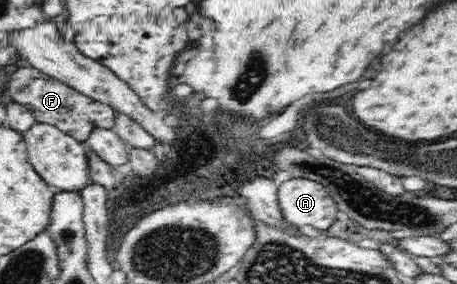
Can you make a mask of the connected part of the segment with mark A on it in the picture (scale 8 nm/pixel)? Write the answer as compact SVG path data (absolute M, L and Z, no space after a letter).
M292 177L278 187L279 206L285 221L310 232L328 230L335 223L338 205L323 184L305 177Z

